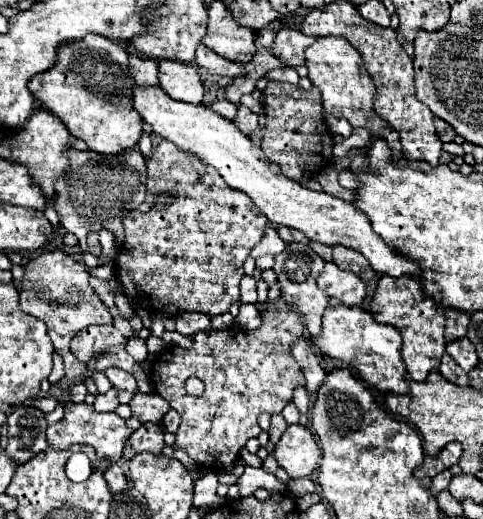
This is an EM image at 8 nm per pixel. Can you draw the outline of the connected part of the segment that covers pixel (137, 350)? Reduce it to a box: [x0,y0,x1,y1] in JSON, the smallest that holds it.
[126,336,148,362]

